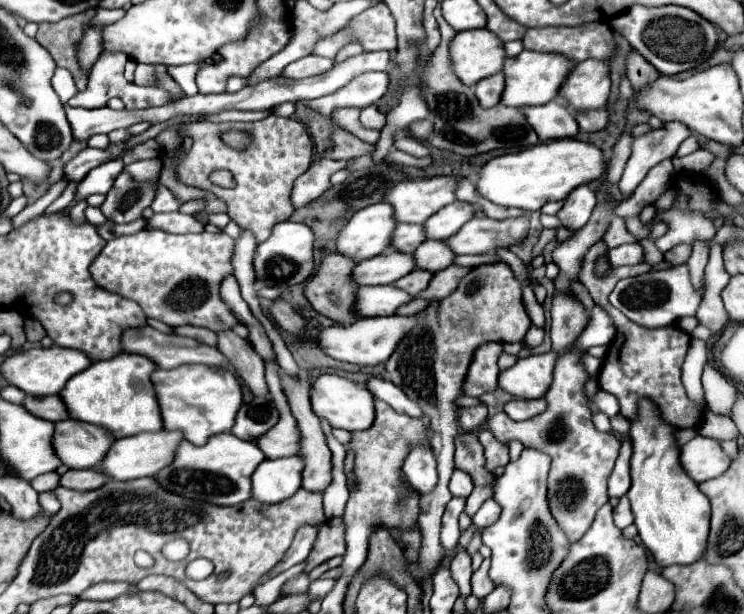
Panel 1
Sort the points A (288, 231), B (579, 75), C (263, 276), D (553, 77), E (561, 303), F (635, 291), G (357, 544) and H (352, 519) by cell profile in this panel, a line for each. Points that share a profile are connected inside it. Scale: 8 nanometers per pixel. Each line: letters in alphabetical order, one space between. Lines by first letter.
A C
B
D
E
F
G H

